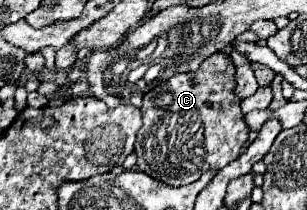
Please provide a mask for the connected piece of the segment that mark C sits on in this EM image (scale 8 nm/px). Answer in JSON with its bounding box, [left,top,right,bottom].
[137,54,249,186]

